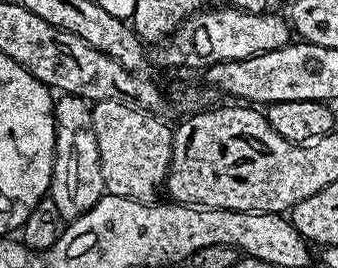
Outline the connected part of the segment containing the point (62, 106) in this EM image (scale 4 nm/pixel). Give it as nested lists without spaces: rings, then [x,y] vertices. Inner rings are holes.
[[[63,94],[55,100],[54,128],[56,149],[54,150],[54,172],[48,197],[60,209],[66,220],[79,219],[100,197],[107,194],[104,173],[100,169],[100,145],[96,145],[94,112],[91,104],[75,95]]]

